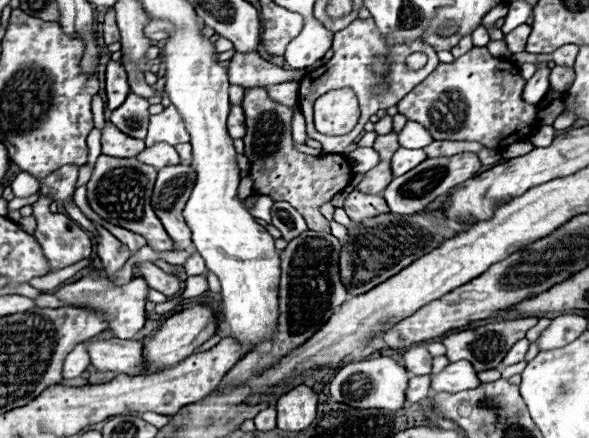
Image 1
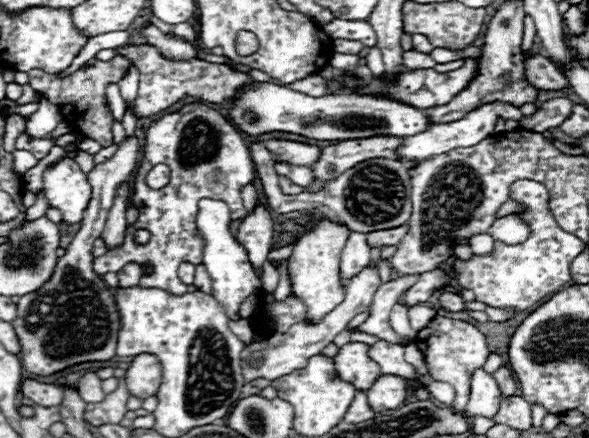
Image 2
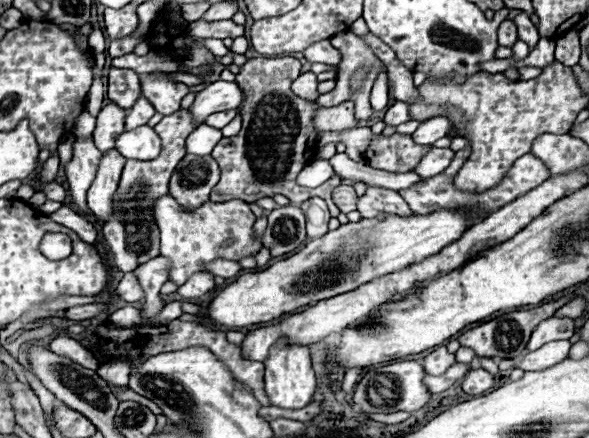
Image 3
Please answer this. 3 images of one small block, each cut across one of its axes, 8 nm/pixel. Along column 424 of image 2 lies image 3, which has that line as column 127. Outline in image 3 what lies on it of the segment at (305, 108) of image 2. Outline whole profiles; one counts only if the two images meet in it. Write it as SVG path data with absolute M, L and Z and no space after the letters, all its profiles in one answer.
M138 98L136 104L128 110L126 128L138 128L138 126L146 124L154 114L156 114L156 110L152 108L152 104L148 100L144 100L144 98Z

